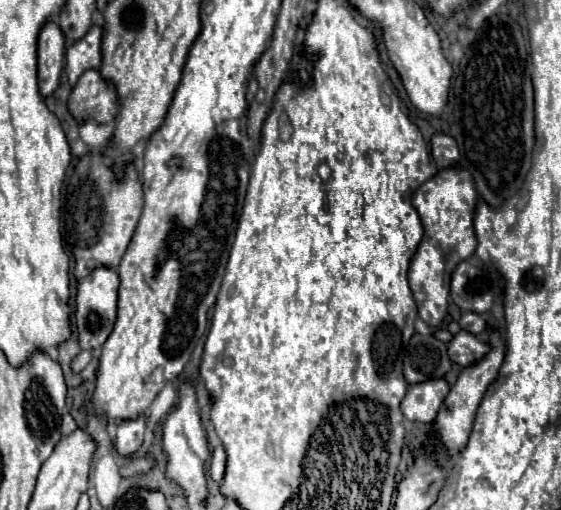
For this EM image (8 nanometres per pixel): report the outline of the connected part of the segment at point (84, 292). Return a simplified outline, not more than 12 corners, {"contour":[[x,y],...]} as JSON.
{"contour":[[98,267],[80,281],[82,349],[100,349],[116,321],[118,273]]}

